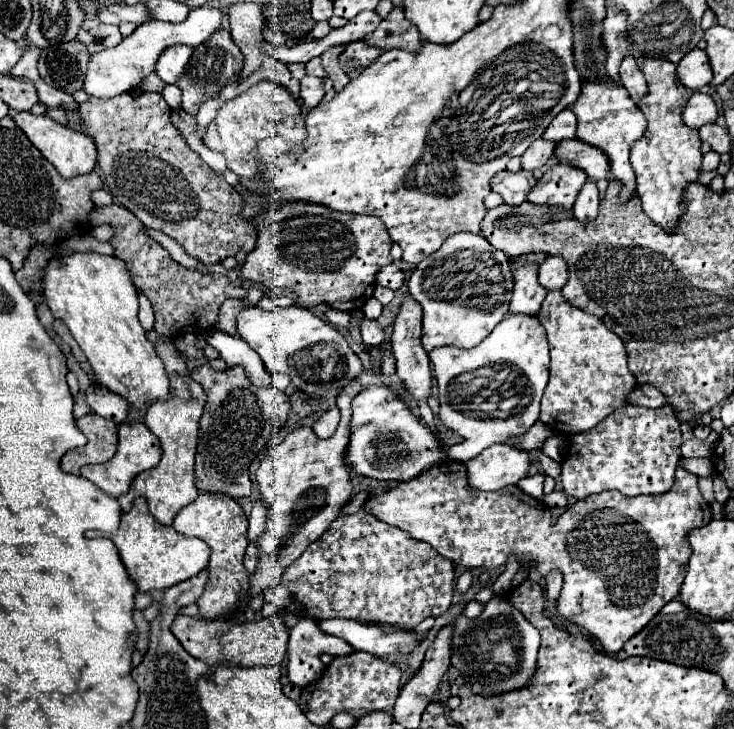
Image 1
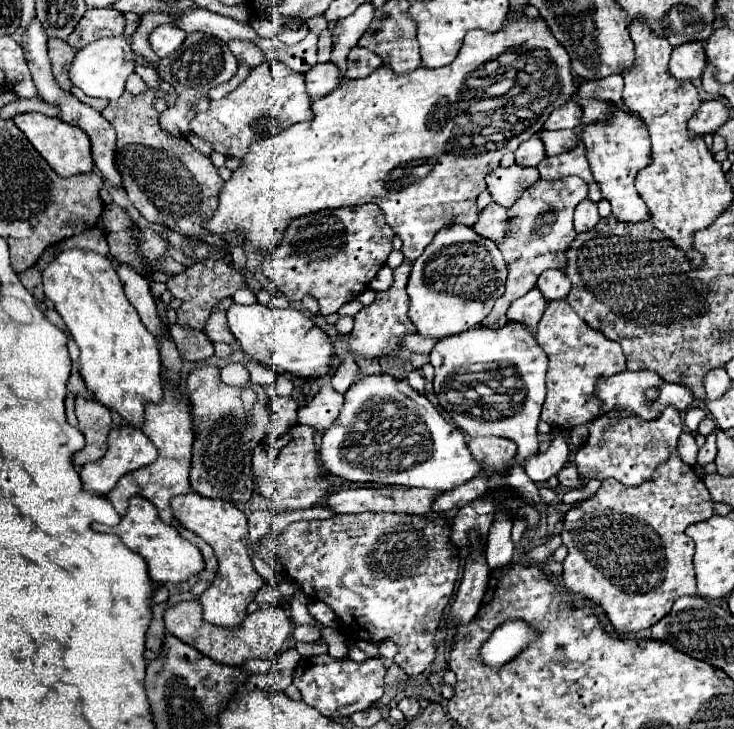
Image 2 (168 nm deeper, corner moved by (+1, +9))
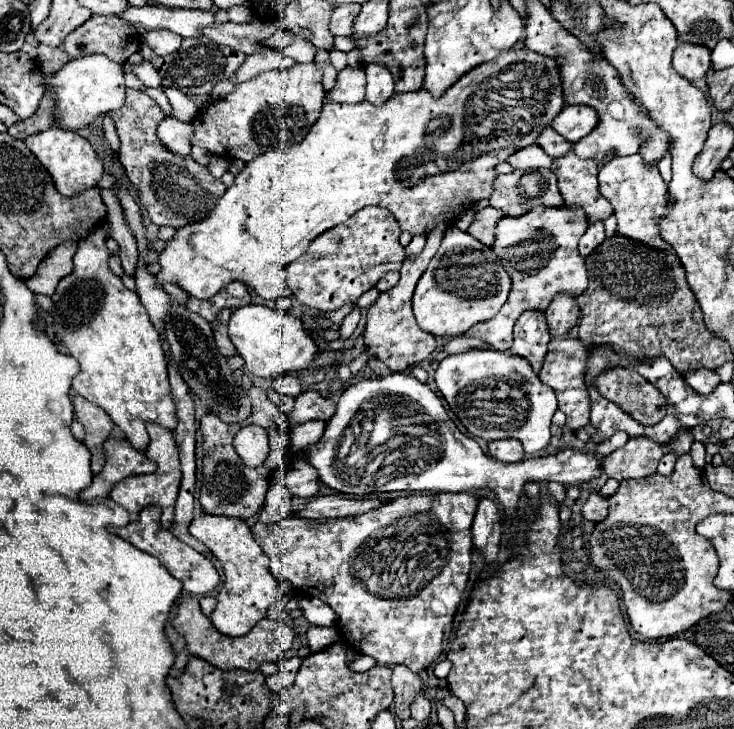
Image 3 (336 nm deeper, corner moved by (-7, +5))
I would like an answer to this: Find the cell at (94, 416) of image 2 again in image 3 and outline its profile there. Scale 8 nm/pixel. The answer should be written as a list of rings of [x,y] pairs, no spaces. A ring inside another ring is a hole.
[[[72,396],[72,404],[74,404],[76,420],[86,430],[84,444],[86,444],[86,448],[90,448],[90,454],[92,454],[92,472],[98,474],[104,466],[102,444],[108,438],[110,430],[114,428],[114,422],[110,420],[110,416],[102,408],[94,406],[92,402],[84,400],[82,396]]]

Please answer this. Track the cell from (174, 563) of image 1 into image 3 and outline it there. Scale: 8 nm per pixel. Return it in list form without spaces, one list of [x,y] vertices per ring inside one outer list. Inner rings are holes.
[[[148,506],[140,512],[140,518],[138,522],[130,522],[128,526],[122,526],[122,528],[114,528],[110,530],[114,532],[116,536],[128,540],[130,544],[134,544],[136,548],[156,556],[166,568],[168,572],[182,582],[182,588],[188,592],[188,594],[194,594],[194,596],[206,596],[208,592],[214,592],[218,582],[220,582],[220,576],[214,568],[214,564],[202,556],[200,552],[196,552],[194,548],[190,548],[188,544],[184,544],[182,540],[178,540],[170,530],[164,530],[160,526],[160,508],[158,506]]]

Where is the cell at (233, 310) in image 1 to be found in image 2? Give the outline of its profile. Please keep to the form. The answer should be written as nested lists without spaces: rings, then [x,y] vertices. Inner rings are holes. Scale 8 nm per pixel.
[[[218,306],[212,310],[208,322],[206,322],[206,328],[204,328],[206,336],[212,340],[212,342],[226,342],[226,344],[234,344],[234,336],[226,324],[226,312],[220,310]]]

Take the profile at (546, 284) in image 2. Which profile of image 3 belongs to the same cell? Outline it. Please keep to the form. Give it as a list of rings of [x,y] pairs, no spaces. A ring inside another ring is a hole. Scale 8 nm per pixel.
[[[558,294],[546,312],[546,320],[548,320],[548,330],[550,336],[560,338],[564,334],[568,334],[576,324],[578,324],[578,306],[576,306],[576,298],[568,296],[568,294]]]

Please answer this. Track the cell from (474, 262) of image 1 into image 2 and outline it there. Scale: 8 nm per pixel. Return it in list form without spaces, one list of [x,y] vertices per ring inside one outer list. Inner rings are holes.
[[[464,224],[444,226],[428,244],[426,252],[412,262],[408,278],[410,320],[424,338],[454,336],[478,326],[494,308],[494,302],[504,294],[506,264],[498,246],[480,238]]]

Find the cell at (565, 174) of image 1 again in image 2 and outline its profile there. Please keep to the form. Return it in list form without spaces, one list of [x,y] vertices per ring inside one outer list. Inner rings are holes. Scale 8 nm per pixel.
[[[566,176],[564,180],[538,180],[532,188],[526,188],[522,198],[516,200],[516,204],[510,208],[510,226],[506,232],[506,240],[498,244],[498,248],[504,254],[504,262],[508,266],[508,280],[506,280],[506,292],[502,298],[496,300],[492,312],[482,322],[484,326],[498,328],[500,324],[506,324],[506,310],[510,302],[524,296],[528,292],[538,276],[548,268],[564,268],[566,256],[560,256],[564,250],[568,250],[570,242],[574,240],[576,232],[572,228],[572,212],[580,200],[584,200],[588,194],[588,186],[584,180]]]

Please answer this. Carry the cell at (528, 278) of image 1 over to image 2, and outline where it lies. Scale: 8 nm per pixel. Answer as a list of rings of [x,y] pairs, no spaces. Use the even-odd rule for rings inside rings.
[[[532,288],[532,292],[524,294],[522,298],[514,300],[508,308],[508,320],[516,320],[516,322],[524,322],[530,326],[532,332],[536,332],[536,324],[542,318],[542,312],[546,308],[548,300],[544,300],[544,296],[540,296],[538,288]]]

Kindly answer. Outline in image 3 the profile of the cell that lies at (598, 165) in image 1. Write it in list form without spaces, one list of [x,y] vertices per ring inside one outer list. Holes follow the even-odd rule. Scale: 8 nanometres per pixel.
[[[552,126],[544,128],[544,132],[536,138],[536,144],[538,144],[546,154],[550,154],[550,156],[554,156],[554,158],[566,154],[566,152],[572,148],[570,142],[566,142],[566,140],[560,142],[560,134],[558,134]]]

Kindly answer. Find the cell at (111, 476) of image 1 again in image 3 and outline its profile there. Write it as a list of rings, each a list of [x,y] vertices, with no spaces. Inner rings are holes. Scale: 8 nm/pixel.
[[[108,438],[104,442],[104,456],[106,456],[104,468],[94,476],[92,484],[80,492],[80,500],[84,502],[108,496],[114,484],[128,476],[156,472],[156,464],[148,460],[144,452],[134,450],[124,438],[120,440]]]

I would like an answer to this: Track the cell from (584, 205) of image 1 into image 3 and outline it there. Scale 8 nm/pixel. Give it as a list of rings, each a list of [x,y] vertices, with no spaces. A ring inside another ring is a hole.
[[[602,222],[590,224],[588,230],[586,230],[586,234],[580,240],[580,256],[588,258],[594,252],[594,248],[598,248],[600,242],[604,242],[604,238],[606,238],[604,236],[604,224]]]

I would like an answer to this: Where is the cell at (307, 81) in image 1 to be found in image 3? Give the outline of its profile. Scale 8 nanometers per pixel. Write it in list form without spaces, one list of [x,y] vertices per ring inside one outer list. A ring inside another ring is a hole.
[[[360,66],[356,68],[344,68],[338,74],[338,82],[332,92],[328,92],[328,98],[332,102],[342,102],[342,104],[358,104],[364,100],[366,94],[366,76]]]

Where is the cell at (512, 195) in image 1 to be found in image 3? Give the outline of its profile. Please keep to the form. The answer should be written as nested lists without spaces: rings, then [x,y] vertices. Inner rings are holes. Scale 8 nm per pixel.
[[[538,168],[496,176],[490,206],[516,218],[536,206],[560,208],[564,206],[564,200],[556,184],[556,174],[548,168]]]

